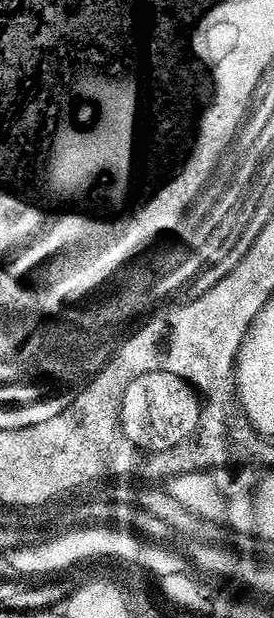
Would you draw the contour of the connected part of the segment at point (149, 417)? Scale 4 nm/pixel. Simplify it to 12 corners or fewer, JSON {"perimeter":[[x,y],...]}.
{"perimeter":[[150,372],[119,400],[119,433],[142,459],[173,455],[201,419],[196,389]]}

